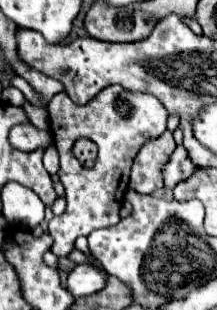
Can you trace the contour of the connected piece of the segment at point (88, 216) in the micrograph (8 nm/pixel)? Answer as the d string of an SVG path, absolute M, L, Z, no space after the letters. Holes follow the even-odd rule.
M110 85L102 89L88 105L76 105L66 93L58 93L48 105L48 115L50 133L60 155L58 177L64 185L68 203L60 217L50 219L48 233L54 239L52 253L66 257L72 253L74 241L78 237L88 237L92 231L116 225L120 221L118 211L128 191L132 161L146 141L156 139L166 131L168 113L164 105L148 93L132 93L120 85ZM82 137L98 145L98 157L90 169L80 165L80 161L72 155L72 145Z

